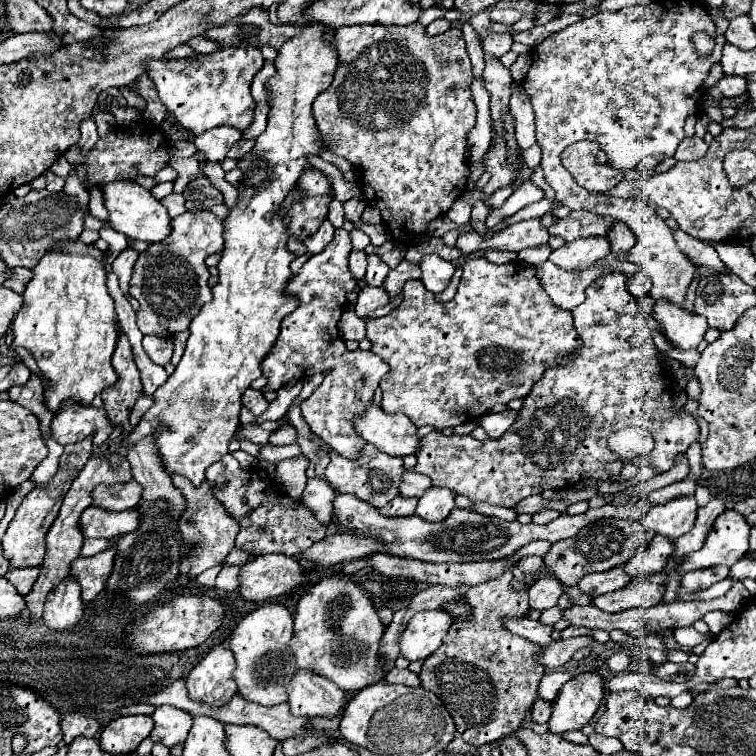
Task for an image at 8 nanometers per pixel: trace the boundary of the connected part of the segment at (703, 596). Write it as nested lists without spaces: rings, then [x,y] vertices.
[[[727,577],[726,579],[719,581],[706,590],[698,591],[696,595],[698,595],[698,600],[712,600],[725,595],[734,585],[734,583],[735,581],[732,578]]]

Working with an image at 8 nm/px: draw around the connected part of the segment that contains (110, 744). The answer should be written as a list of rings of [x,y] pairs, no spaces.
[[[148,715],[116,717],[100,733],[100,747],[110,755],[128,755],[150,735],[154,723]]]

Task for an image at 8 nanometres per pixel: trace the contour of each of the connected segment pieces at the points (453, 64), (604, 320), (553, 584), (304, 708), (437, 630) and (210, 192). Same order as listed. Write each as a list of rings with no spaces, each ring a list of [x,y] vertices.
[[[418,23],[406,25],[406,27],[398,27],[398,25],[390,25],[390,27],[386,27],[386,25],[352,25],[352,27],[336,29],[334,45],[338,49],[338,69],[336,69],[334,81],[328,87],[328,91],[318,95],[318,99],[314,101],[314,117],[318,119],[318,129],[322,131],[332,153],[354,163],[358,175],[362,175],[360,185],[365,199],[382,211],[382,221],[390,229],[392,237],[394,239],[396,237],[398,239],[418,237],[426,231],[426,223],[430,223],[438,215],[446,213],[452,207],[452,203],[464,193],[466,179],[470,173],[468,163],[466,163],[466,135],[476,125],[476,105],[474,105],[472,93],[470,93],[470,83],[474,81],[474,77],[472,77],[472,65],[470,65],[470,59],[466,53],[466,43],[464,43],[462,31],[458,27],[450,27],[446,33],[430,37],[430,35],[426,35],[426,27],[418,25]]]
[[[608,273],[608,275],[598,277],[598,279],[586,289],[586,301],[584,301],[582,305],[578,305],[578,307],[572,309],[572,317],[574,317],[576,333],[578,333],[580,339],[582,339],[582,347],[576,351],[576,355],[574,355],[574,359],[570,359],[570,363],[566,363],[566,365],[552,365],[550,369],[546,369],[544,377],[536,383],[536,387],[534,387],[534,389],[530,391],[530,395],[524,399],[524,407],[522,407],[520,413],[518,413],[518,423],[514,423],[514,427],[510,427],[510,431],[506,431],[506,435],[502,435],[500,439],[478,441],[478,439],[474,439],[472,435],[450,435],[450,437],[446,437],[446,435],[442,435],[440,431],[432,431],[432,433],[428,433],[428,435],[422,439],[422,443],[418,445],[418,451],[416,451],[418,463],[416,463],[414,471],[416,471],[416,473],[422,473],[422,475],[426,475],[426,477],[430,477],[434,487],[446,487],[446,489],[450,489],[452,493],[464,495],[464,497],[468,497],[468,499],[474,501],[474,503],[484,501],[484,503],[502,505],[502,507],[516,507],[524,497],[538,495],[538,493],[542,493],[542,491],[546,491],[546,489],[566,489],[566,487],[572,487],[574,483],[580,483],[582,479],[600,479],[600,481],[616,481],[616,483],[622,481],[620,475],[612,475],[612,473],[608,473],[608,471],[604,469],[606,463],[616,461],[616,459],[620,460],[620,457],[608,447],[608,437],[610,437],[612,433],[616,433],[618,429],[622,429],[622,427],[642,427],[642,429],[648,429],[648,431],[652,433],[652,437],[654,437],[654,449],[652,449],[648,455],[640,455],[640,457],[634,457],[634,459],[626,459],[626,461],[622,461],[623,463],[632,461],[632,463],[637,466],[652,466],[658,473],[668,471],[668,469],[674,465],[676,457],[682,455],[682,453],[686,453],[686,449],[688,449],[694,441],[698,441],[700,431],[698,431],[698,423],[696,423],[696,419],[694,419],[692,415],[688,415],[684,409],[676,409],[676,407],[674,407],[674,393],[672,393],[672,389],[670,389],[670,373],[668,373],[668,369],[664,367],[664,363],[656,357],[656,347],[654,347],[652,333],[650,333],[650,329],[648,329],[647,326],[647,319],[643,315],[640,315],[636,299],[626,291],[626,275],[624,275],[624,273]]]
[[[548,577],[548,579],[538,579],[534,585],[530,585],[528,589],[528,595],[530,595],[530,607],[532,609],[538,609],[538,611],[544,611],[544,609],[550,609],[554,605],[558,605],[558,599],[564,591],[564,585],[554,579],[554,577]]]
[[[298,671],[288,687],[288,705],[292,715],[336,717],[346,707],[346,693],[336,683],[310,671]]]
[[[422,611],[414,615],[398,639],[400,655],[408,661],[424,661],[442,645],[450,625],[452,617],[446,611]]]
[[[198,177],[190,181],[184,189],[186,197],[186,207],[188,211],[200,211],[200,209],[210,209],[212,205],[224,203],[222,193],[212,185],[208,177]]]

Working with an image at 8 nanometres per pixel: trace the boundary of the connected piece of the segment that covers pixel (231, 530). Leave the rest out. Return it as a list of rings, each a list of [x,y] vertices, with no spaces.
[[[172,475],[172,483],[186,497],[186,511],[180,517],[178,527],[182,531],[182,537],[190,545],[190,555],[186,559],[190,563],[190,575],[198,577],[202,571],[206,571],[214,565],[220,565],[222,559],[234,549],[234,539],[240,531],[240,525],[238,525],[238,521],[232,519],[232,515],[226,511],[226,507],[214,497],[214,485],[210,481],[202,481],[200,487],[194,487],[186,477]]]

